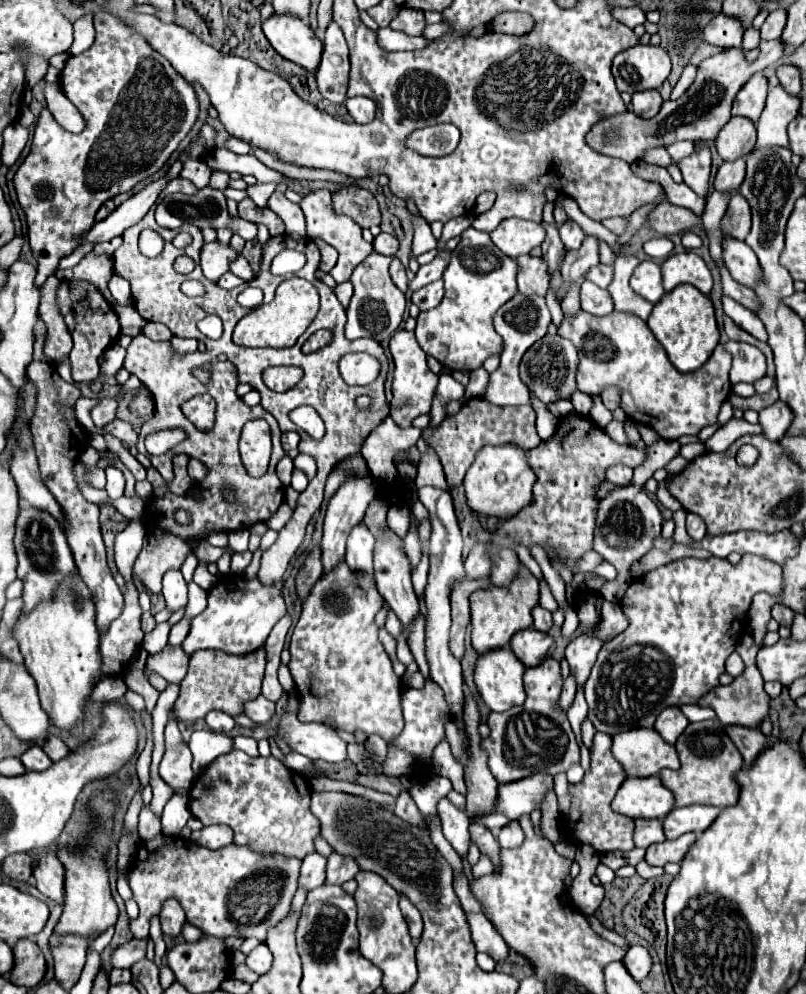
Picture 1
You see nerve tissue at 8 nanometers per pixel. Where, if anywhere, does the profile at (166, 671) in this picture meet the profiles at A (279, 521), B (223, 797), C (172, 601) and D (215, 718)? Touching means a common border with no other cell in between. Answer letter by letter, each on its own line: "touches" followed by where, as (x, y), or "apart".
A: apart
B: apart
C: apart
D: apart

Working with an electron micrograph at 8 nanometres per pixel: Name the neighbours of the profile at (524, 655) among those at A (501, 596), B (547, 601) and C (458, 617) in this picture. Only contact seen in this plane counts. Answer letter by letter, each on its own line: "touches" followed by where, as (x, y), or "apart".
A: touches (518, 631)
B: apart
C: apart

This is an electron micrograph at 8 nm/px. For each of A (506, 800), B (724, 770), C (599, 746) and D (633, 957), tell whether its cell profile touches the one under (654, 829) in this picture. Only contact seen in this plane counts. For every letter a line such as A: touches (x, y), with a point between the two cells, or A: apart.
A: apart
B: apart
C: touches (632, 834)
D: apart

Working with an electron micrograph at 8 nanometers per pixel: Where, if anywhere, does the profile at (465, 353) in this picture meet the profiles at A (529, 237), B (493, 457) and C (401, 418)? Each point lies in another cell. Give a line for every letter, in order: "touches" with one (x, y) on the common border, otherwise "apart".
A: touches (498, 248)
B: apart
C: touches (420, 344)

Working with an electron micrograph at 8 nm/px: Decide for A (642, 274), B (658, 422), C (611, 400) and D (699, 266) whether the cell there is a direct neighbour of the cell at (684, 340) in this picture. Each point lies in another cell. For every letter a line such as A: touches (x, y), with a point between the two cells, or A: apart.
A: touches (659, 299)
B: touches (668, 356)
C: apart
D: touches (690, 285)

